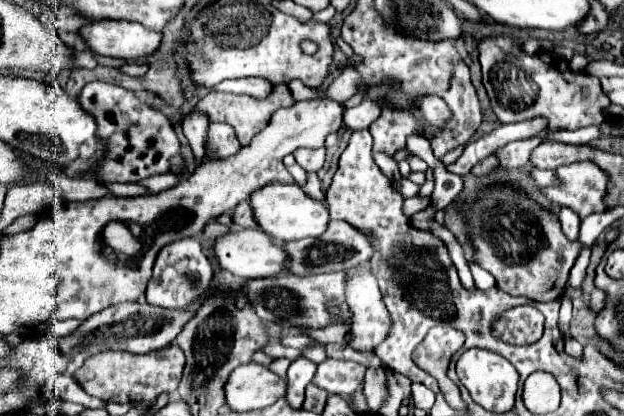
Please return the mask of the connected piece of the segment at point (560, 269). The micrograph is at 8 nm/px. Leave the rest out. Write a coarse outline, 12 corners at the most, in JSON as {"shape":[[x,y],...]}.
{"shape":[[509,184],[455,204],[511,296],[561,298],[581,244]]}

